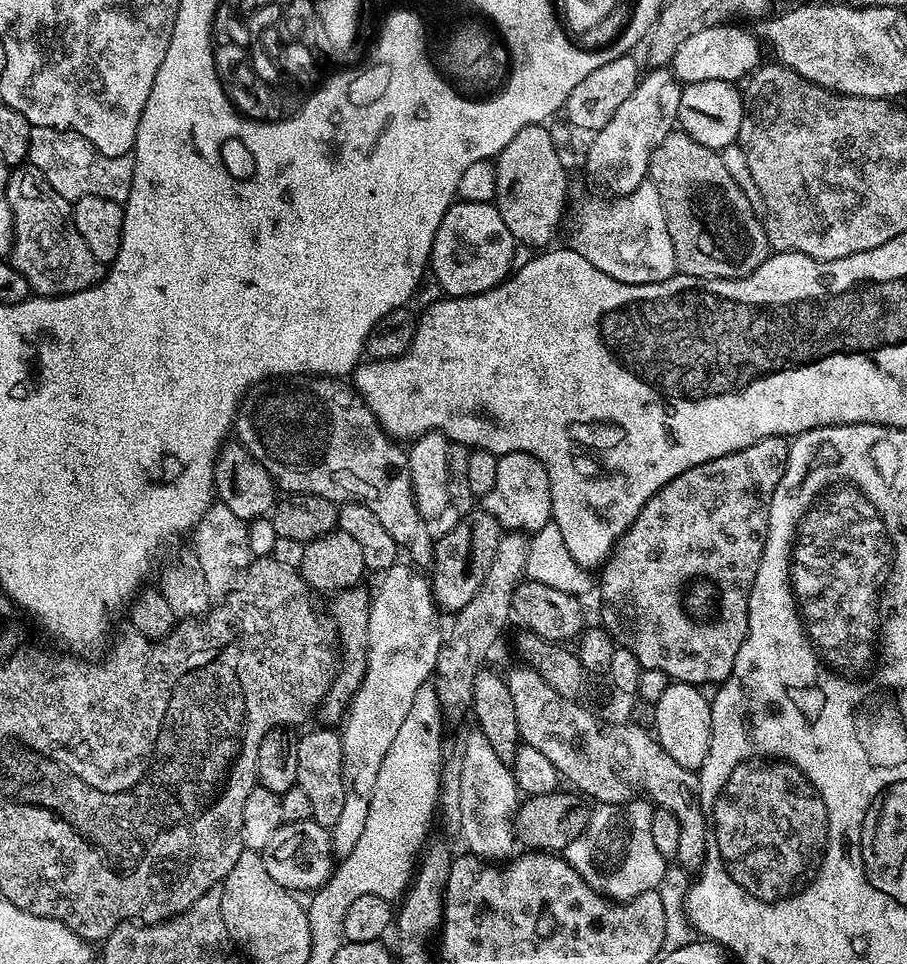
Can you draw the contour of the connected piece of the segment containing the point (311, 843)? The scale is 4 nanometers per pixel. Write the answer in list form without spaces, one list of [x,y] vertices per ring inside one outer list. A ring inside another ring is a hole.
[[[314,819],[281,824],[278,830],[274,830],[274,838],[266,842],[262,855],[270,878],[274,878],[278,886],[293,894],[311,894],[317,888],[323,888],[334,871],[334,853],[329,829],[322,827]]]

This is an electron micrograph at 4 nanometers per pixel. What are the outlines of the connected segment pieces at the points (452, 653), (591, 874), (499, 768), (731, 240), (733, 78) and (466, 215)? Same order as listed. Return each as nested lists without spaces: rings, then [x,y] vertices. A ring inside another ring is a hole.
[[[505,531],[498,542],[498,550],[494,550],[494,562],[490,562],[490,570],[482,578],[482,586],[478,586],[478,594],[462,606],[462,610],[451,617],[452,629],[447,629],[440,645],[436,670],[431,679],[431,684],[436,687],[436,697],[440,703],[440,711],[443,719],[460,720],[464,714],[467,715],[471,705],[471,695],[474,689],[475,676],[485,667],[484,659],[488,656],[488,651],[496,644],[496,639],[504,632],[508,620],[513,619],[512,599],[514,590],[526,578],[526,554],[528,553],[529,537],[523,532]]]
[[[629,802],[623,806],[596,804],[591,809],[586,830],[578,834],[578,838],[574,838],[562,853],[571,868],[595,892],[613,902],[623,902],[643,892],[659,889],[670,868],[669,861],[658,854],[650,834],[653,805],[636,803]]]
[[[477,728],[471,730],[462,742],[465,750],[456,820],[460,822],[465,849],[471,855],[486,862],[504,862],[513,857],[514,846],[518,844],[514,817],[520,805],[520,791],[509,765],[494,753],[483,732]]]
[[[674,130],[654,150],[648,163],[648,176],[650,183],[658,190],[658,198],[662,198],[670,242],[674,242],[676,266],[683,275],[741,280],[754,274],[754,270],[768,260],[770,245],[761,217],[754,214],[750,202],[746,202],[746,194],[738,190],[738,182],[734,182],[726,166],[722,166],[719,151],[700,145],[684,131]]]
[[[717,26],[706,30],[698,30],[698,34],[690,34],[690,38],[686,38],[686,42],[682,42],[682,46],[678,46],[678,50],[672,59],[670,71],[673,77],[681,85],[685,86],[694,82],[709,81],[710,79],[728,83],[740,82],[751,76],[762,64],[762,59],[760,60],[760,48],[762,52],[761,41],[753,33],[752,37],[750,33],[743,32],[740,28],[732,27],[736,26]]]
[[[453,202],[438,226],[438,234],[434,234],[430,276],[436,279],[445,297],[477,296],[508,279],[516,246],[495,203]]]

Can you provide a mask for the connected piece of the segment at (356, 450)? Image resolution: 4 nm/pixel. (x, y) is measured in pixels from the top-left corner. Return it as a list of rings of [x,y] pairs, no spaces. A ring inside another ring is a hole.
[[[296,378],[285,384],[288,384],[285,388],[275,388],[275,383],[265,383],[241,400],[234,425],[234,436],[239,444],[268,471],[277,489],[284,491],[285,488],[288,494],[311,493],[327,500],[349,500],[366,506],[374,518],[386,526],[386,534],[390,534],[403,551],[404,548],[408,551],[407,559],[413,565],[431,565],[434,536],[428,533],[429,525],[414,502],[407,451],[384,431],[359,395],[351,387],[343,388],[339,379]]]

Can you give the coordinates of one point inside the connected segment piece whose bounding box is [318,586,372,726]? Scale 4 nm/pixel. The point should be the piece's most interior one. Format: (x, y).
(350, 609)

